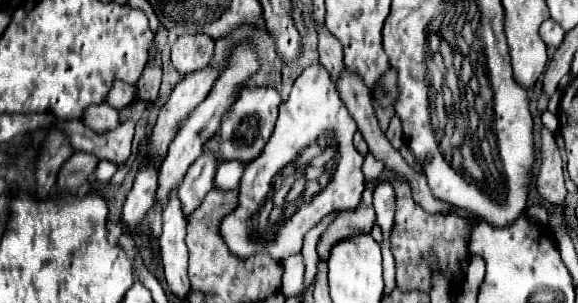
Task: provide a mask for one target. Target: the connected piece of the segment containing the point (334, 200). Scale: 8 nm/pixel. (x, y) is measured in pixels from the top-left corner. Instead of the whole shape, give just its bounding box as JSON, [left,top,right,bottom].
[220,63,362,261]

